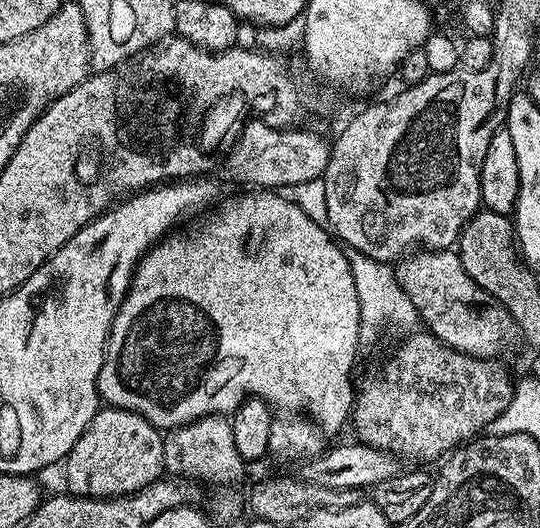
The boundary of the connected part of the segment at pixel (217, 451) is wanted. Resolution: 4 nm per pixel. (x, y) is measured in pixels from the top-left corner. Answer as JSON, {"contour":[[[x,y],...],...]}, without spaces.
{"contour":[[[226,415],[203,416],[200,420],[170,429],[163,437],[163,467],[175,478],[186,478],[192,482],[204,480],[207,484],[229,483],[242,468],[245,468],[245,462],[237,454],[237,446],[233,443],[230,419]]]}

